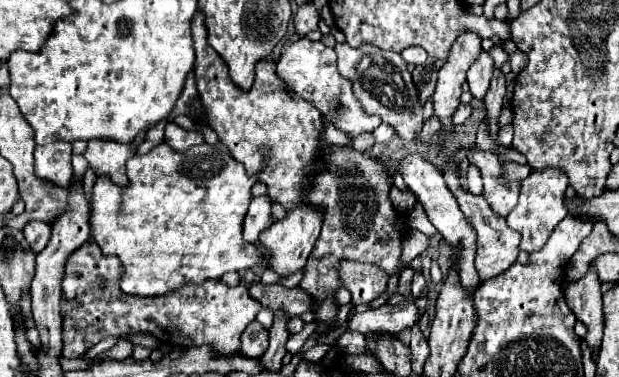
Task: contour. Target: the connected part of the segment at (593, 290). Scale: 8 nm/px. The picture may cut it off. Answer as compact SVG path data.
M587 271L585 277L581 277L575 283L569 283L565 289L567 305L571 305L571 311L581 319L587 327L585 341L593 353L593 361L597 361L597 349L601 347L603 337L603 303L601 303L601 283L595 277L595 273Z

